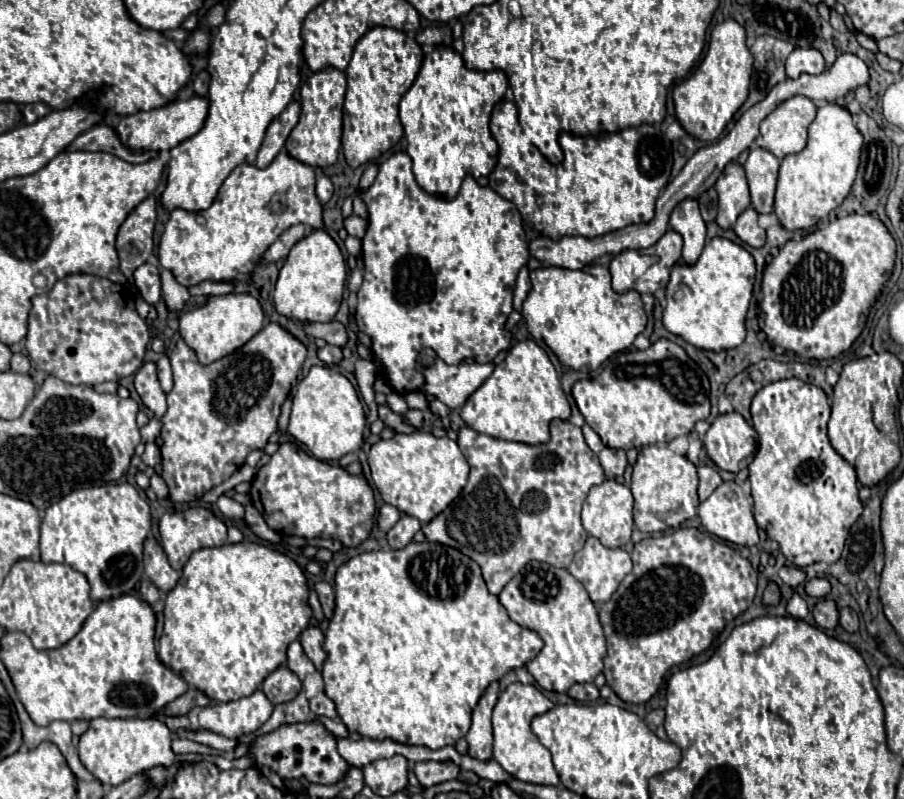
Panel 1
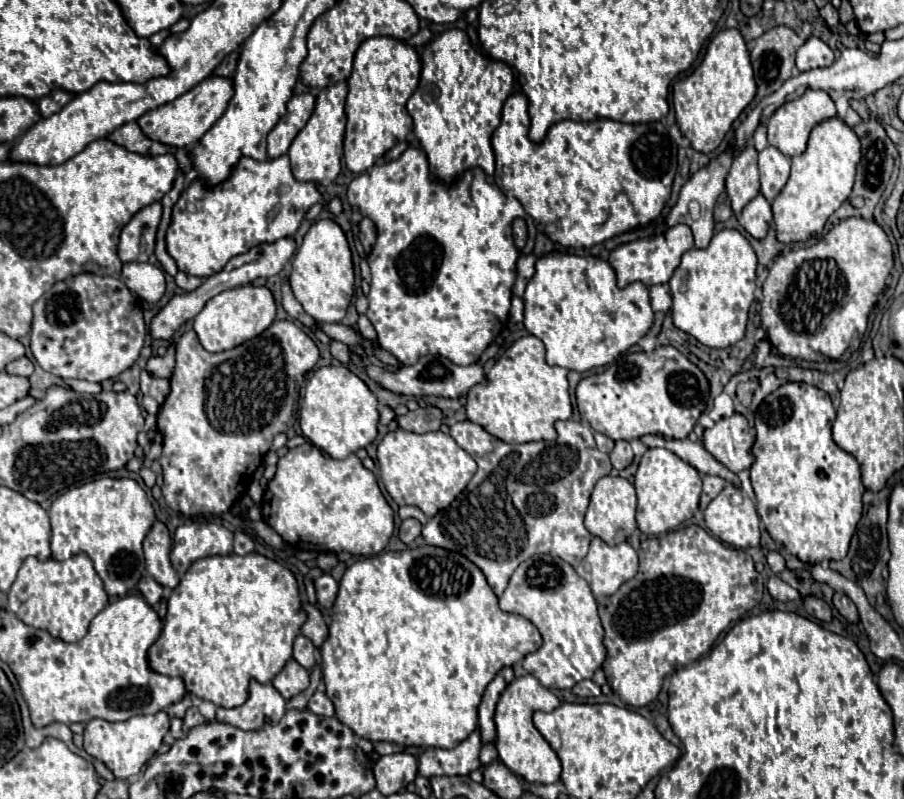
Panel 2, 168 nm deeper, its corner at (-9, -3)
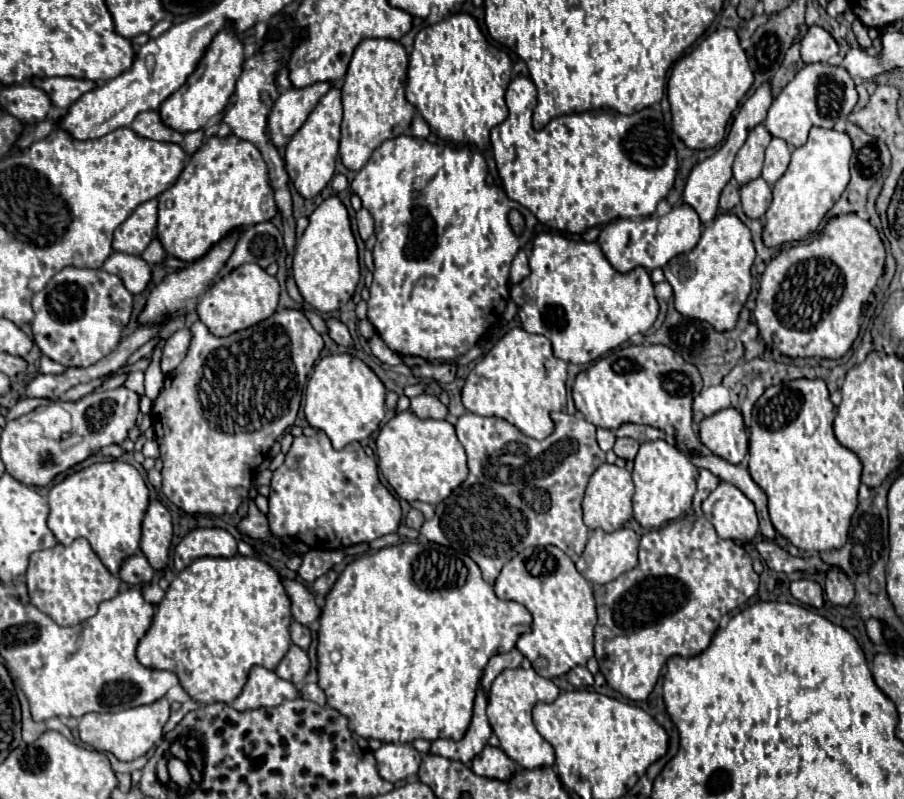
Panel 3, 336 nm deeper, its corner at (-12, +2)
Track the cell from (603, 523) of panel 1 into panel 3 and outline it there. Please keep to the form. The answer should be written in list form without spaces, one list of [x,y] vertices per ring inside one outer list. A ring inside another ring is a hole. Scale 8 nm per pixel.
[[[600,464],[596,472],[590,476],[590,482],[586,486],[586,496],[582,500],[582,512],[584,512],[584,524],[594,530],[602,528],[606,532],[614,532],[622,528],[622,524],[632,516],[632,494],[634,494],[634,482],[626,468],[618,468],[616,464]]]

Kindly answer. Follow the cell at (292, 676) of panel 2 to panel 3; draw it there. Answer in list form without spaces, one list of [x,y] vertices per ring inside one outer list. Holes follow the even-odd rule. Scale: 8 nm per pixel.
[[[290,646],[290,650],[286,652],[286,656],[280,660],[278,668],[276,668],[276,674],[284,680],[290,680],[294,684],[300,684],[306,676],[310,668],[310,660],[308,660],[308,654],[304,650],[300,650],[300,646]]]

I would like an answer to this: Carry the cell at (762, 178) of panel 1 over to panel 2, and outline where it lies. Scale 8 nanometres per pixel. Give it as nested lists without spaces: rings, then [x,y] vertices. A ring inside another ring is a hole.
[[[765,147],[759,153],[759,175],[761,175],[761,195],[773,203],[789,179],[791,159],[785,157],[775,147]]]

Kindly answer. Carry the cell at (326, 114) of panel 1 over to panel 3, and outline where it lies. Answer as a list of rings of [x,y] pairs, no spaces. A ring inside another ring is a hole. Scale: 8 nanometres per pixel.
[[[334,86],[322,100],[316,104],[304,126],[292,136],[284,150],[286,172],[302,198],[314,198],[334,176],[338,142],[340,142],[340,122],[342,122],[342,102],[340,90]]]

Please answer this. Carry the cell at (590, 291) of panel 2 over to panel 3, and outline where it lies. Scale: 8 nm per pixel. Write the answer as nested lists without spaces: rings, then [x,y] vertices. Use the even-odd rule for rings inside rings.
[[[540,232],[532,242],[528,262],[530,276],[510,286],[510,298],[518,306],[522,328],[546,336],[552,342],[554,356],[564,362],[594,362],[632,334],[646,332],[658,316],[648,270],[638,266],[628,274],[620,274],[596,242],[568,238],[558,232]]]

